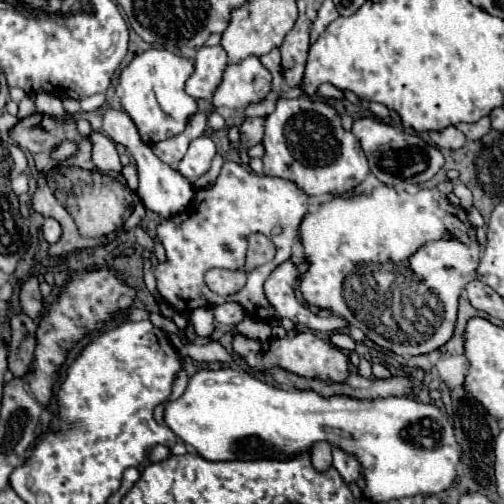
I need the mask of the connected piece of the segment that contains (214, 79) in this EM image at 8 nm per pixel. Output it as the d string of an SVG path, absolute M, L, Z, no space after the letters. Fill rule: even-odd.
M221 45L201 47L195 57L195 73L187 81L187 93L193 99L211 99L227 67L227 55Z

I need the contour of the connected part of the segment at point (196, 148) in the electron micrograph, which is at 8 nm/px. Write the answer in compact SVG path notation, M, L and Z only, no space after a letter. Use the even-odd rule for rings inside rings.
M207 135L197 137L195 141L191 141L187 155L179 163L181 175L189 181L199 179L201 175L205 175L209 171L209 163L211 163L213 155L215 155L215 143L211 141L211 137L207 137Z

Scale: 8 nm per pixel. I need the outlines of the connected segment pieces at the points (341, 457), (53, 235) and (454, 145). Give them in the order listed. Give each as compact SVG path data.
M333 451L333 467L337 469L337 473L341 475L343 483L357 483L361 477L361 465L357 463L357 459L353 459L353 455L345 455L343 451Z
M45 219L43 223L43 237L49 245L57 243L59 237L61 237L61 225L55 221L55 219Z
M445 127L445 131L431 133L429 139L439 149L461 149L467 143L465 135L461 135L461 131L457 131L455 127Z

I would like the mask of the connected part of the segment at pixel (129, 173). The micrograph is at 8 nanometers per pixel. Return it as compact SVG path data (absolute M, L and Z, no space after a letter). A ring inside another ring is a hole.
M127 165L127 167L123 167L123 169L121 169L121 175L125 177L125 181L127 181L127 186L132 191L136 191L138 187L138 175L136 167L133 165Z

